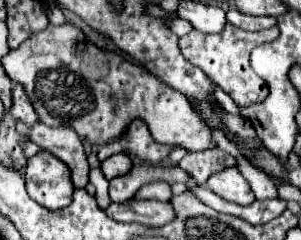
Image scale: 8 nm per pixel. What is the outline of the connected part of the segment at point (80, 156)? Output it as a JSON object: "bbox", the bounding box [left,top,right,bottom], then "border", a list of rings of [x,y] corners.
{"bbox":[16,123,90,187],"border":[[[18,123],[16,129],[42,149],[62,159],[70,167],[72,183],[76,187],[84,187],[88,183],[90,167],[86,161],[82,139],[76,135],[76,131],[72,131],[72,127],[48,127],[44,123],[34,123],[32,127],[26,127],[24,123]]]}

